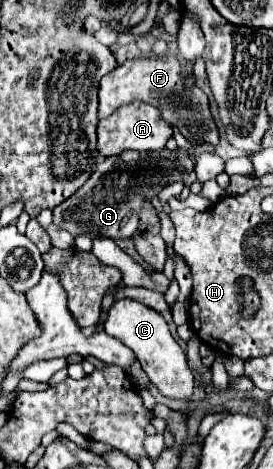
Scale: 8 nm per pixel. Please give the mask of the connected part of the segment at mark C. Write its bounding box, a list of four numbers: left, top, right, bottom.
[106,298,194,400]

